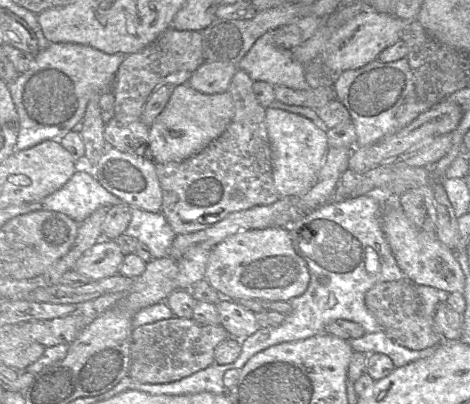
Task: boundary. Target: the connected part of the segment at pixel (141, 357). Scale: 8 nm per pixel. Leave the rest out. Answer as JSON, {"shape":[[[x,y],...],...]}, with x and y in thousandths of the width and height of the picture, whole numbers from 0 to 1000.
{"shape":[[[364,785],[287,809],[279,827],[272,928],[319,950],[383,941],[449,903],[460,856],[487,834],[470,802],[440,804],[411,787]]]}

